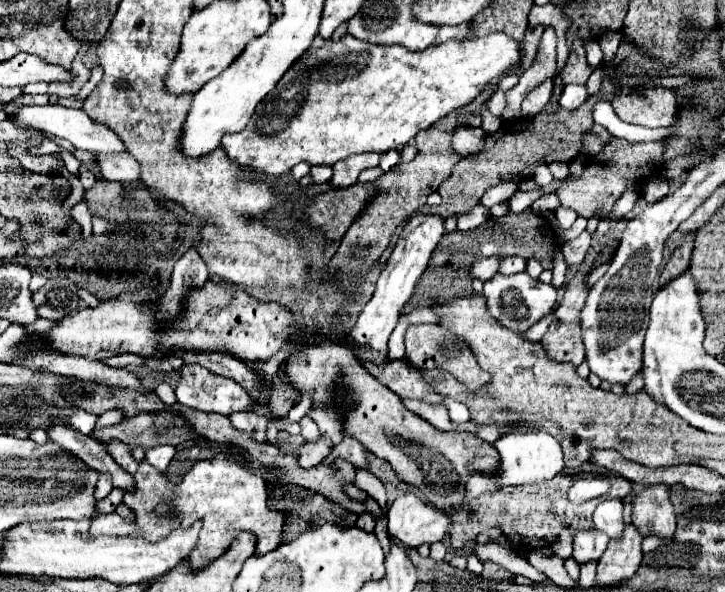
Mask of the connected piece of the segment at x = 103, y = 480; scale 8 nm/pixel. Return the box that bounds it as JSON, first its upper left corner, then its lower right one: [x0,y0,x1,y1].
[94,475,112,501]

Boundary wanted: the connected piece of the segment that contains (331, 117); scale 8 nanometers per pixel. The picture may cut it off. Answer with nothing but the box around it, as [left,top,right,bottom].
[222,33,522,177]

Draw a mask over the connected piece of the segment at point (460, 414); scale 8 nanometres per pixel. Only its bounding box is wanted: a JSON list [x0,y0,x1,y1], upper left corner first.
[444,397,470,423]

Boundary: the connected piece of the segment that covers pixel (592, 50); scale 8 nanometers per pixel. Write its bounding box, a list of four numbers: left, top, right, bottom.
[584,41,604,67]

